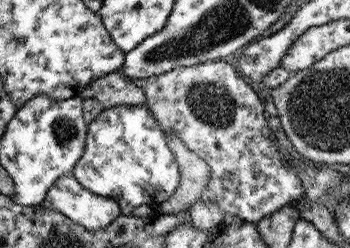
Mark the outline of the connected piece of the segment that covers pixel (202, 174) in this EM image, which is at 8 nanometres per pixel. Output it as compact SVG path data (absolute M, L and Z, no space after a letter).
M172 127L164 131L166 142L179 166L180 185L168 200L159 204L156 211L164 215L174 215L189 210L192 204L204 197L211 170L206 161L192 149L188 149L188 145L178 137L178 133Z

